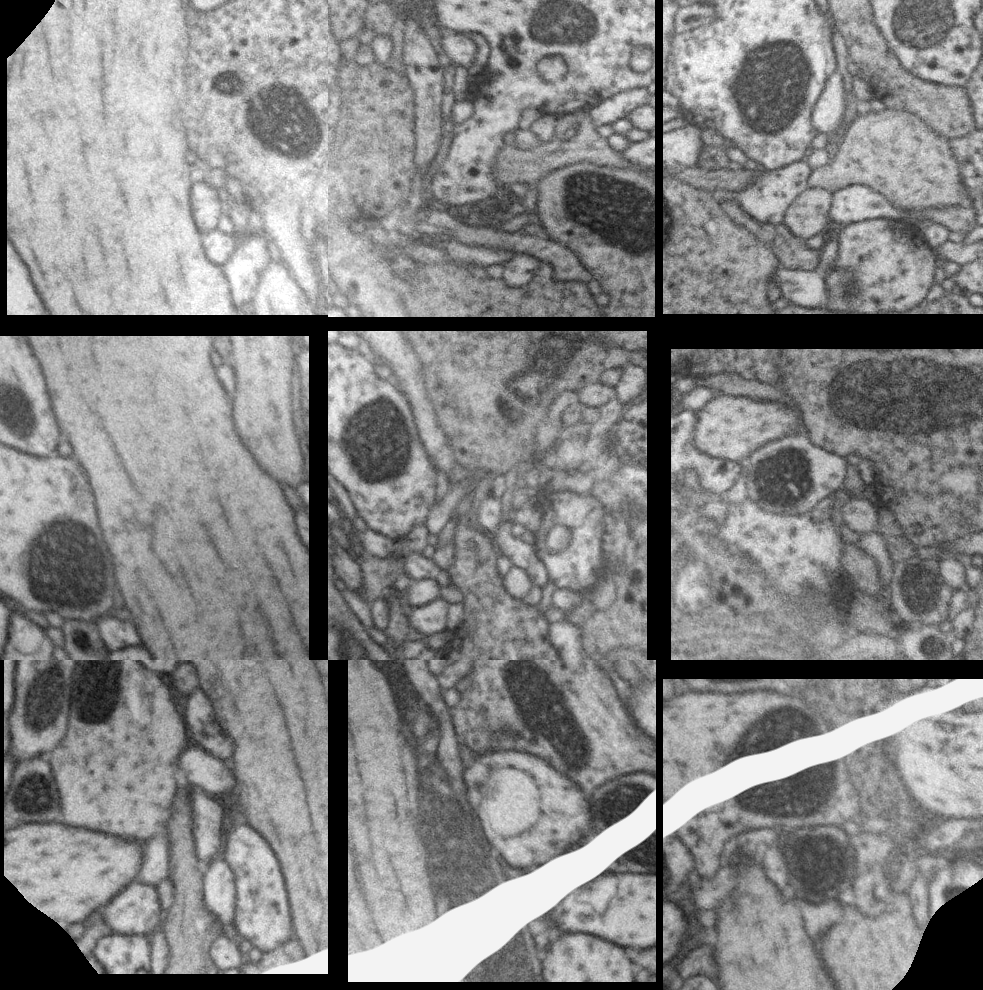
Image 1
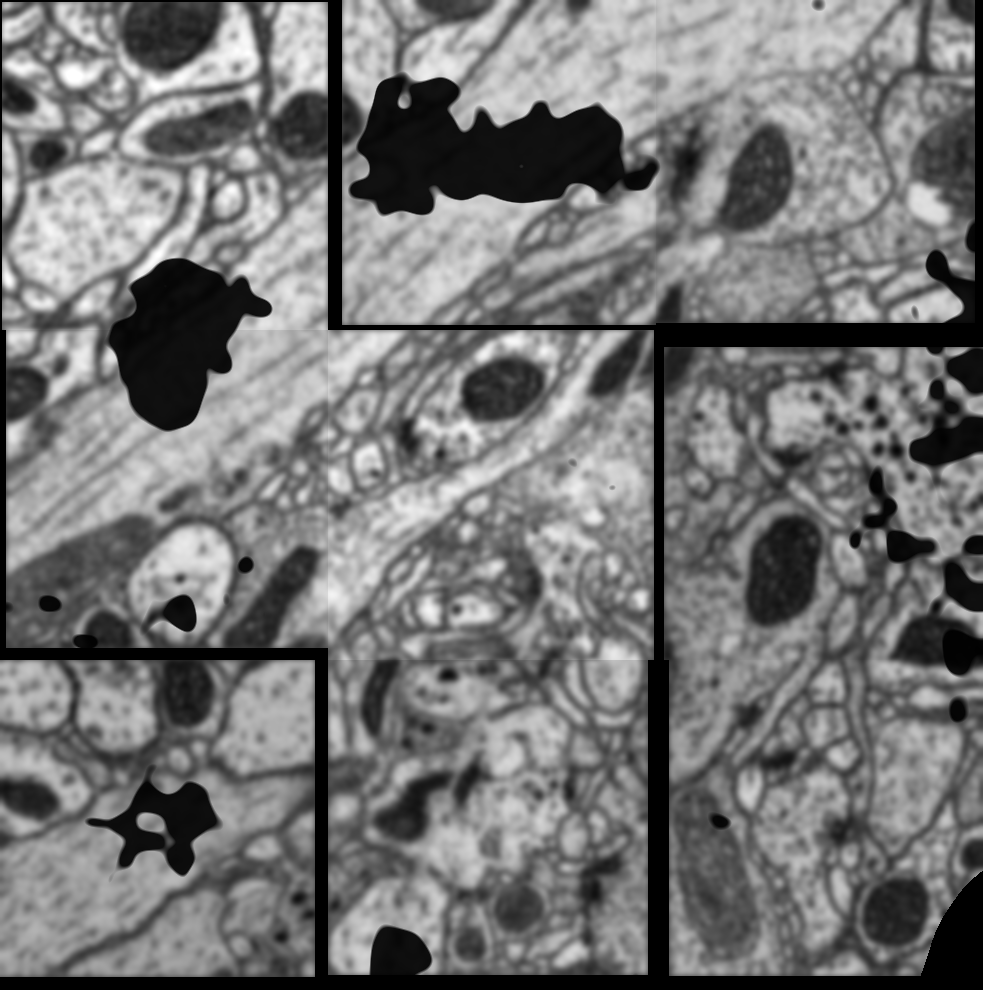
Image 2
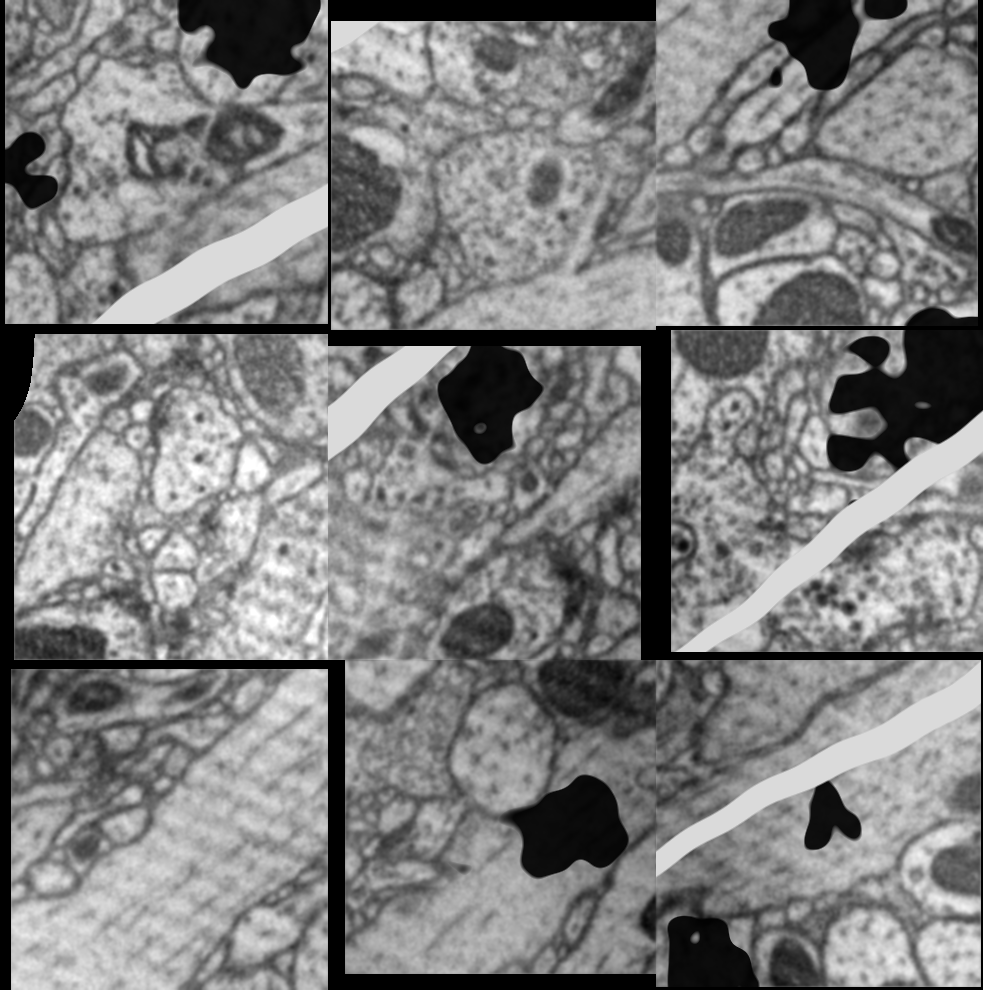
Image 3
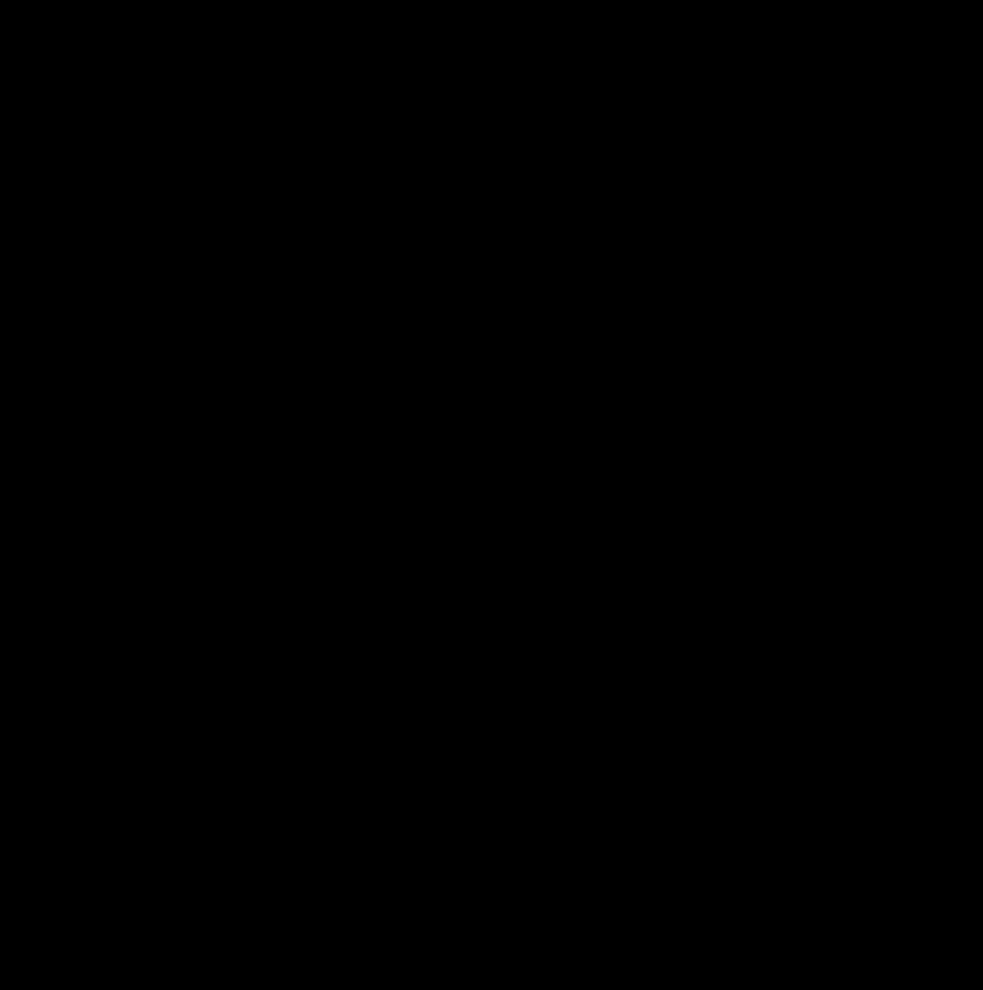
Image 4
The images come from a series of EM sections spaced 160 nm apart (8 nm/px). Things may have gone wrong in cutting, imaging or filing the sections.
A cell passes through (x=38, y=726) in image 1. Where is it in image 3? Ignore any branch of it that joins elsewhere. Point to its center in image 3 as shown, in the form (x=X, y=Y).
(x=748, y=229)

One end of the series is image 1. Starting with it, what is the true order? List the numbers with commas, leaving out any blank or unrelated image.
1, 2, 3

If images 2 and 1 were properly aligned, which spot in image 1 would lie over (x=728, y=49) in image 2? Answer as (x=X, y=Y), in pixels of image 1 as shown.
(x=139, y=104)

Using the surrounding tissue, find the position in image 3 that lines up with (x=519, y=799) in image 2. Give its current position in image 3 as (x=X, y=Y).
(x=125, y=151)

